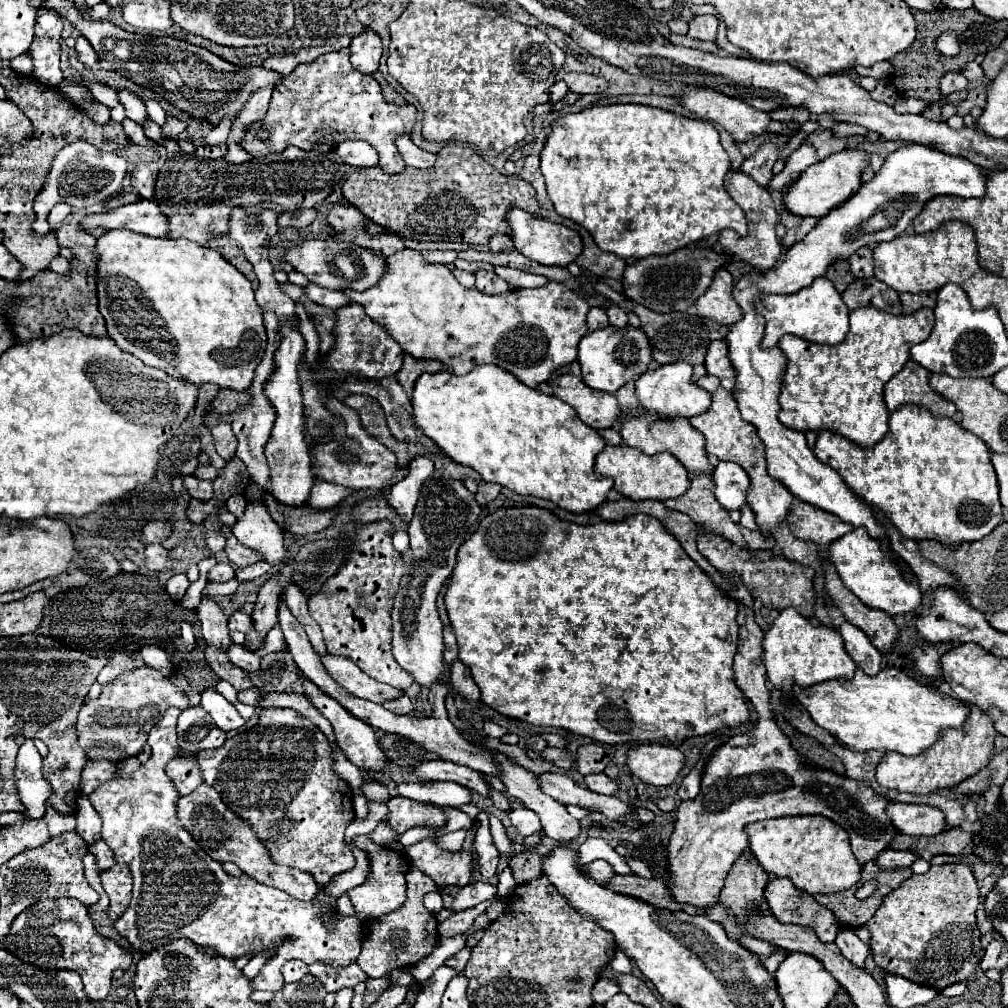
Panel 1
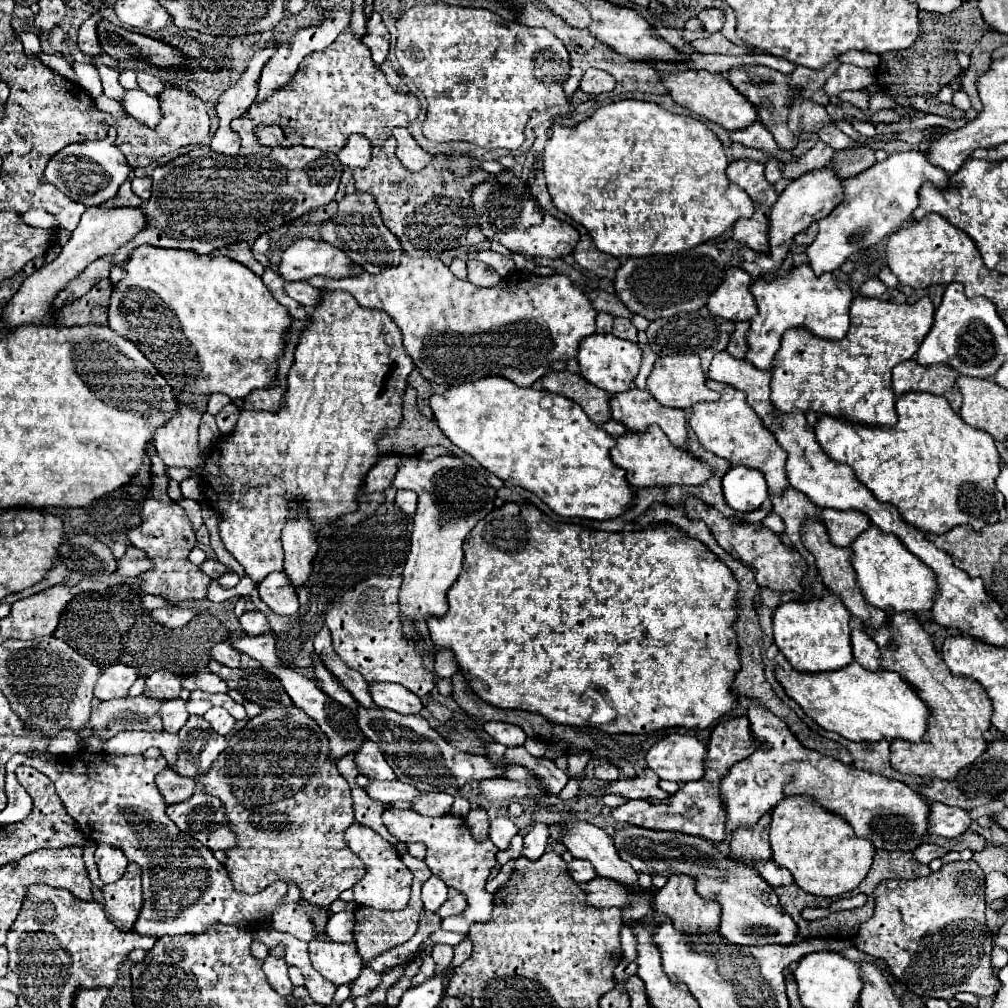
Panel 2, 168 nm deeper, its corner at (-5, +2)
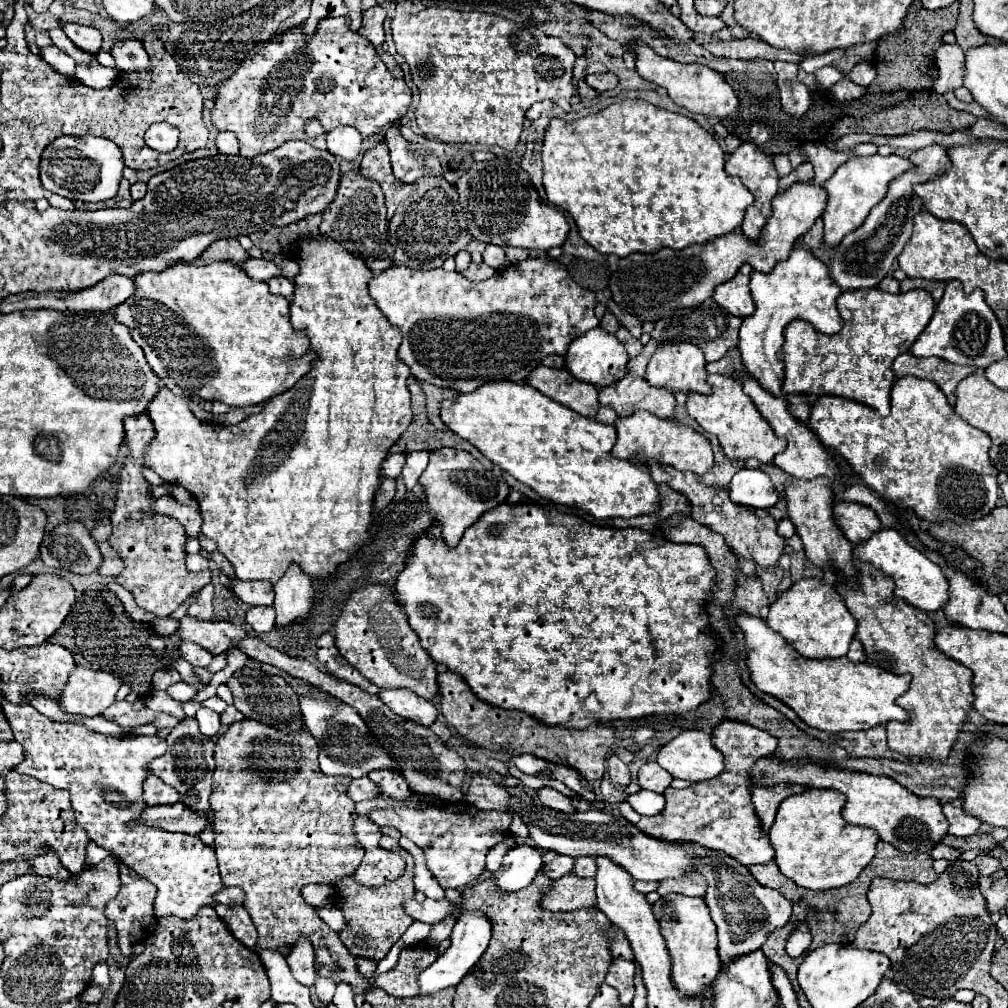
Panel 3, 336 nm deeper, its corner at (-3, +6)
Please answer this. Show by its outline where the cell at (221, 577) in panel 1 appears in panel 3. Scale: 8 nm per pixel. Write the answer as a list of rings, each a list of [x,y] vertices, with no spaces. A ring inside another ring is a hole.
[[[194,554],[186,558],[186,566],[192,572],[202,572],[202,570],[208,570],[208,560],[202,554]]]

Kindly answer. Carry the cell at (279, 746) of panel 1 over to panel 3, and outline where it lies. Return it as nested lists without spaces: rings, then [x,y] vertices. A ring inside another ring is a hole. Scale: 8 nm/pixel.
[[[240,720],[230,724],[216,742],[214,760],[216,768],[210,796],[216,834],[214,852],[224,886],[238,886],[246,892],[244,908],[252,916],[258,930],[256,950],[278,950],[280,954],[288,956],[290,950],[284,952],[284,946],[294,948],[300,936],[304,936],[312,942],[314,966],[320,976],[332,978],[336,984],[346,982],[352,986],[354,994],[364,994],[364,990],[374,984],[358,972],[356,958],[350,956],[346,946],[340,942],[338,932],[330,930],[318,918],[314,908],[308,906],[300,896],[302,886],[314,882],[334,886],[338,876],[354,874],[354,870],[362,862],[364,850],[356,842],[352,830],[352,820],[356,820],[358,814],[354,810],[354,802],[346,794],[350,778],[334,778],[322,774],[322,770],[318,768],[318,746],[308,730],[288,734],[256,720]],[[258,736],[290,736],[290,744],[256,740]]]

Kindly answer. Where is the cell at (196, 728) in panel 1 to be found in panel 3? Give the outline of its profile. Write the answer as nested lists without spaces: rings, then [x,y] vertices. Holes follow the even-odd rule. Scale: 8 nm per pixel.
[[[186,718],[180,722],[168,736],[168,750],[162,758],[152,760],[148,766],[148,772],[160,776],[160,780],[168,786],[174,786],[180,792],[180,802],[188,806],[190,810],[196,810],[202,818],[212,816],[212,808],[208,802],[210,790],[212,790],[212,770],[214,770],[214,742],[210,738],[204,738],[198,730],[196,718]]]

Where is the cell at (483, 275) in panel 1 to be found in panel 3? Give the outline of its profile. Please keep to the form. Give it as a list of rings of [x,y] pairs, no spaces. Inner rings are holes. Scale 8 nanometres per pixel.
[[[472,262],[472,264],[462,272],[462,276],[466,276],[468,280],[474,280],[474,282],[480,282],[480,280],[488,280],[490,276],[494,276],[494,270],[492,270],[488,264],[484,264],[484,262],[480,262],[480,264]]]

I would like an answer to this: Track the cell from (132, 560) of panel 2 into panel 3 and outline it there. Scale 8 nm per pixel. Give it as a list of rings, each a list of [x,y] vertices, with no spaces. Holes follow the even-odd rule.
[[[98,542],[98,548],[104,556],[104,562],[100,564],[100,570],[98,574],[104,574],[104,576],[118,576],[122,570],[124,570],[124,562],[120,562],[120,556],[110,548],[108,542]]]

